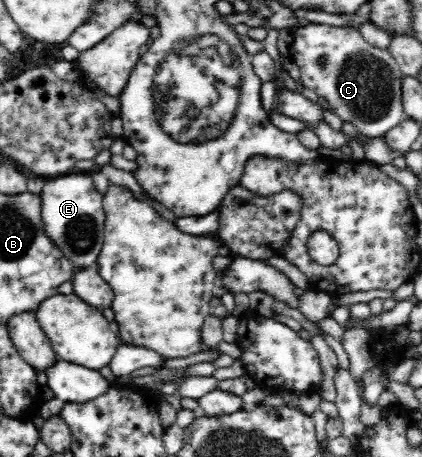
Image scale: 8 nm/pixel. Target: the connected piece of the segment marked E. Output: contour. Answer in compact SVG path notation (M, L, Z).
M68 172L54 178L47 178L40 192L42 197L42 219L44 229L52 241L60 247L64 256L82 267L94 267L96 257L105 237L105 210L103 194L98 193L91 176Z

